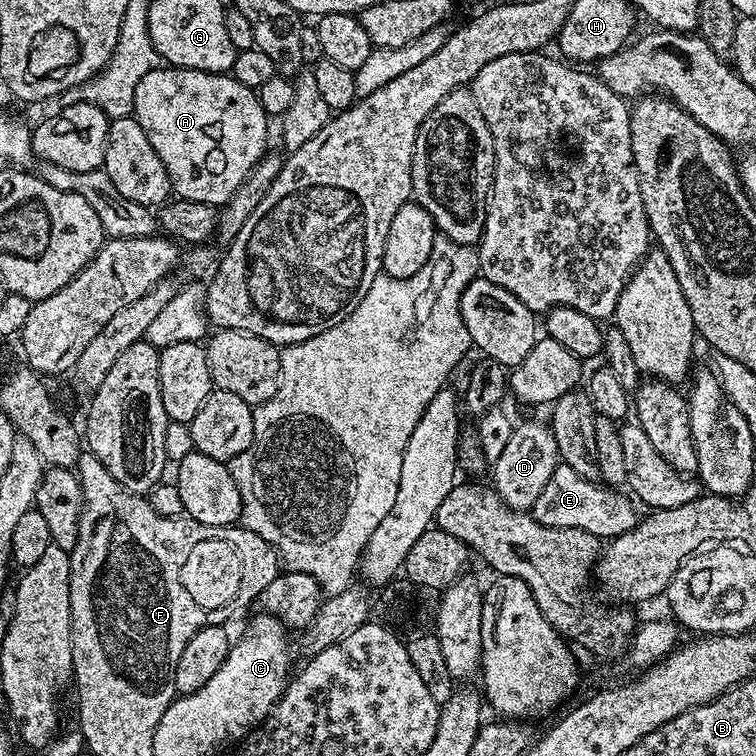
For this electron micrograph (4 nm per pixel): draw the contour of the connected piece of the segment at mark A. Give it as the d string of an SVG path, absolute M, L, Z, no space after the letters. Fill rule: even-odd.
M161 66L150 70L138 90L134 90L134 115L146 130L154 154L162 158L172 191L179 199L223 206L235 194L252 168L266 155L270 117L262 110L260 97L253 89L242 86L231 74L199 72L189 68Z

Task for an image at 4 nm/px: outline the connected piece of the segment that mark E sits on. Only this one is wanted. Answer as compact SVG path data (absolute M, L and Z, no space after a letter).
M561 462L556 465L554 474L550 474L550 482L546 482L546 490L538 494L538 502L534 502L530 514L542 526L586 530L601 538L621 536L638 523L638 515L636 516L637 505L633 497L628 494L623 496L620 492L623 491L582 478L582 474L574 474L570 466Z

